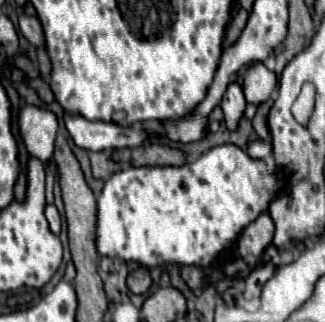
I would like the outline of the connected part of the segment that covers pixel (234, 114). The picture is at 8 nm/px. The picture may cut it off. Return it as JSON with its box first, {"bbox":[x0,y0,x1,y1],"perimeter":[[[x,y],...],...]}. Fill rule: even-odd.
{"bbox":[221,83,247,129],"perimeter":[[[229,83],[223,99],[221,99],[221,109],[225,113],[225,123],[229,129],[235,129],[239,119],[243,117],[243,109],[245,109],[247,101],[243,97],[243,89],[239,83]]]}

